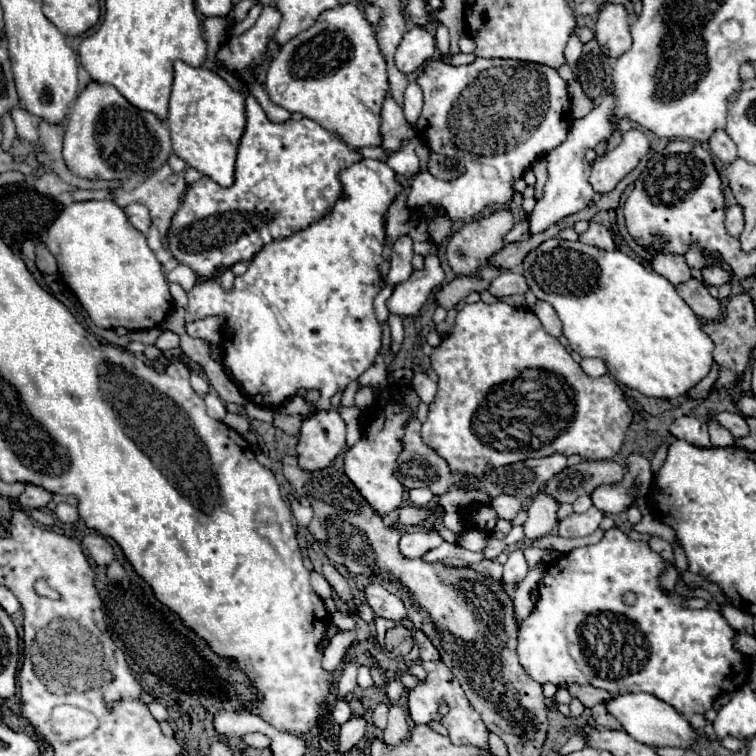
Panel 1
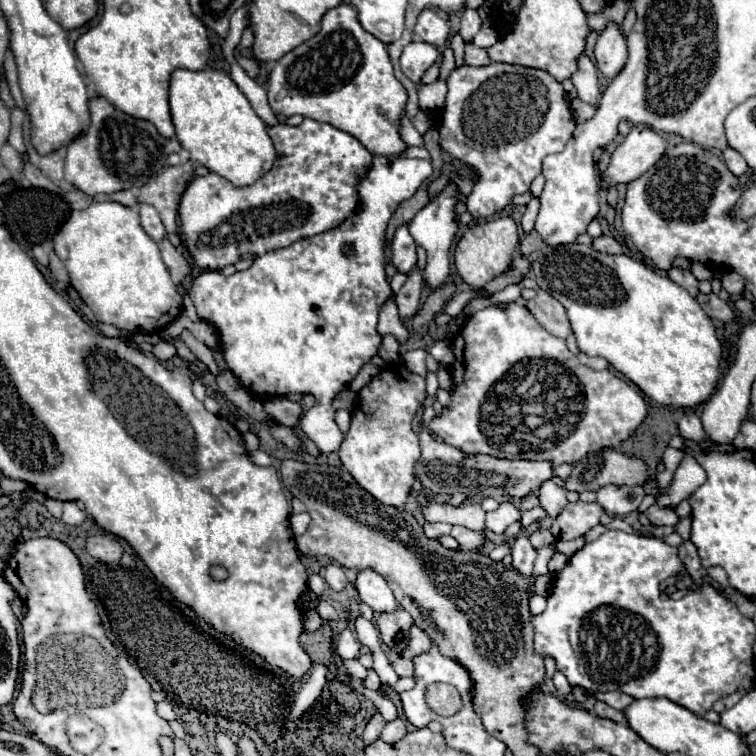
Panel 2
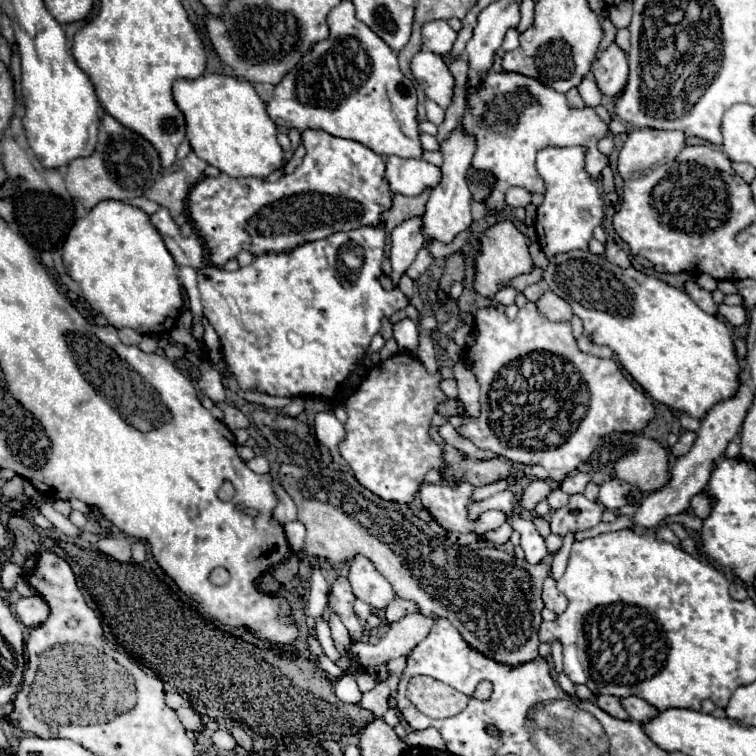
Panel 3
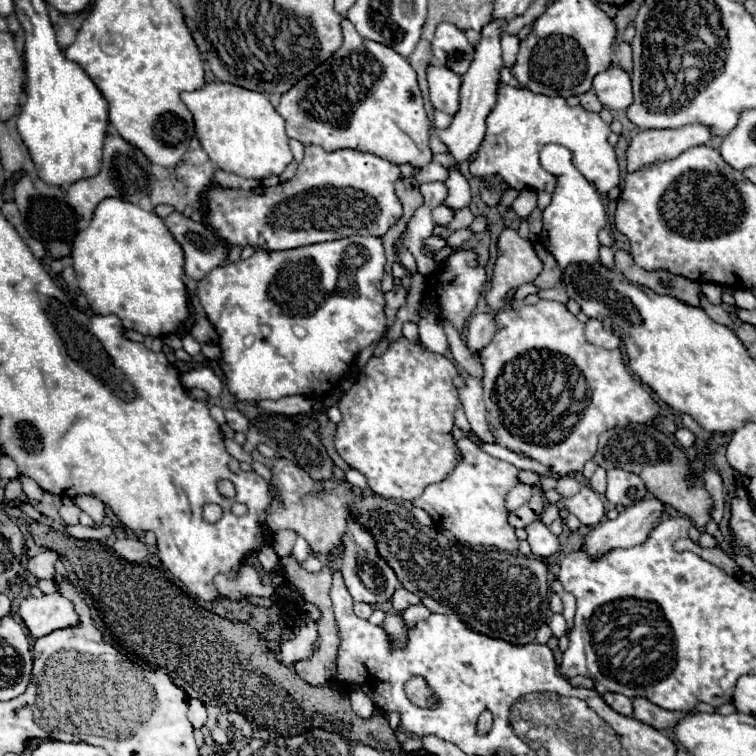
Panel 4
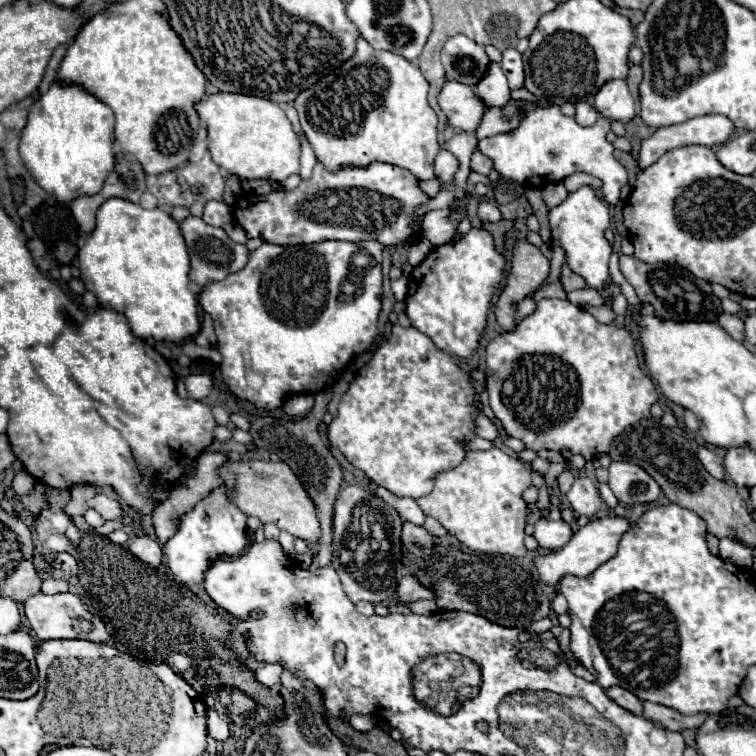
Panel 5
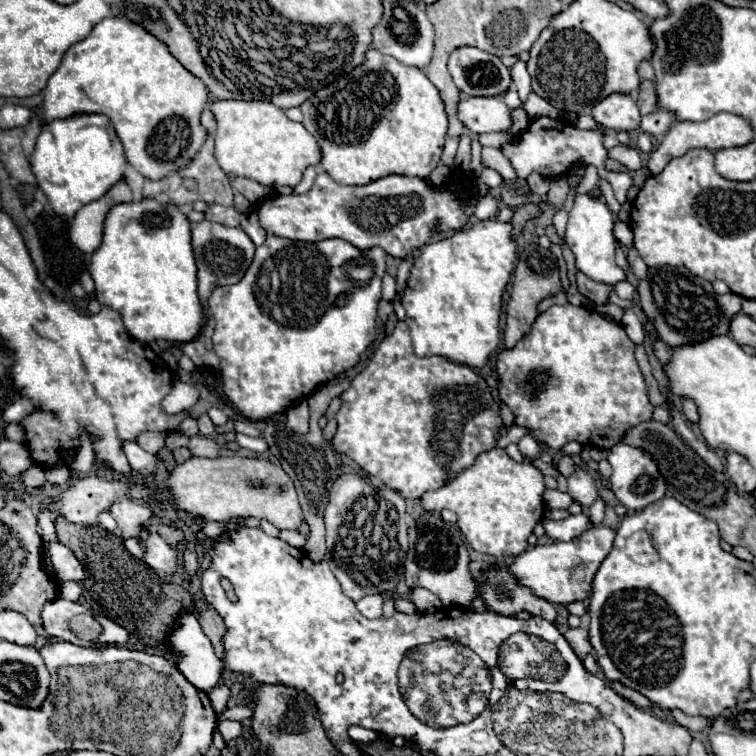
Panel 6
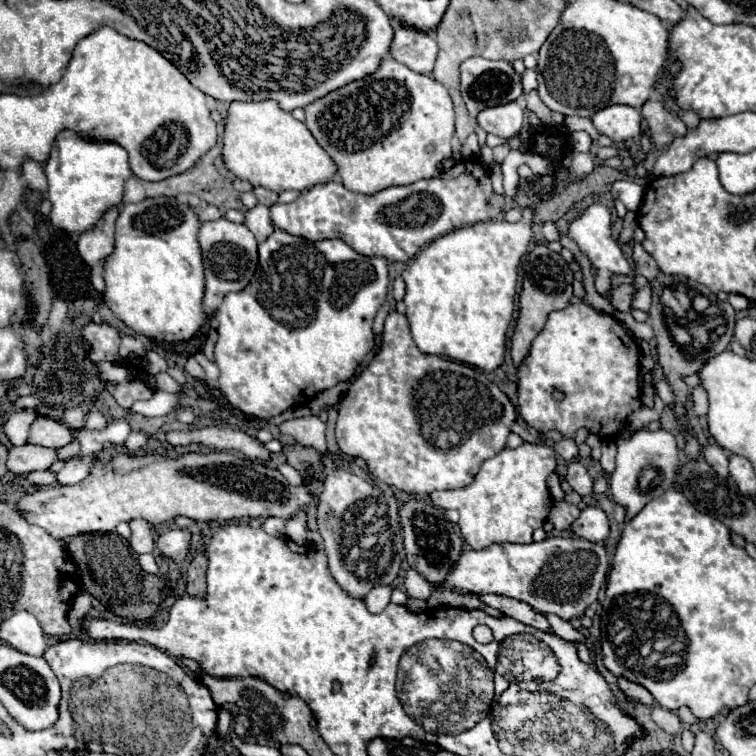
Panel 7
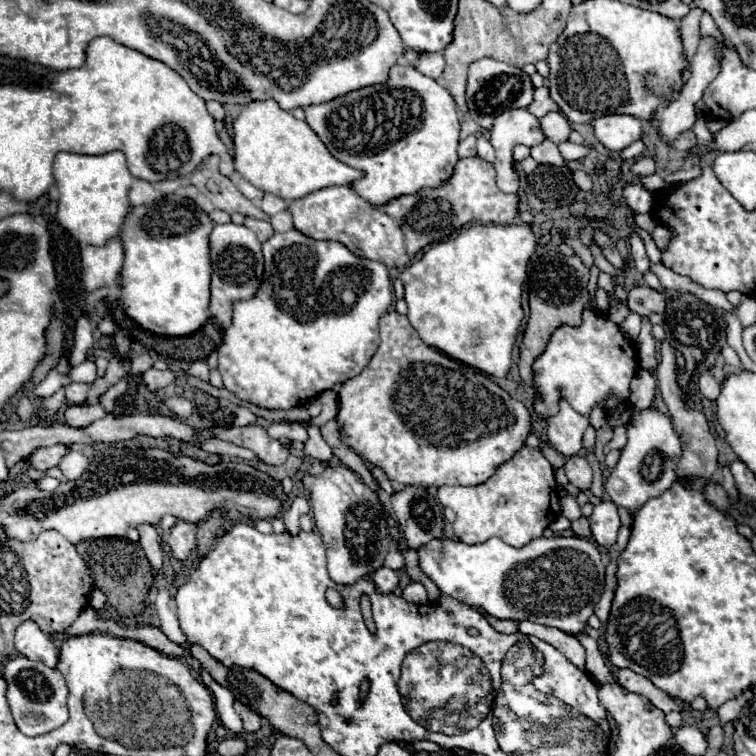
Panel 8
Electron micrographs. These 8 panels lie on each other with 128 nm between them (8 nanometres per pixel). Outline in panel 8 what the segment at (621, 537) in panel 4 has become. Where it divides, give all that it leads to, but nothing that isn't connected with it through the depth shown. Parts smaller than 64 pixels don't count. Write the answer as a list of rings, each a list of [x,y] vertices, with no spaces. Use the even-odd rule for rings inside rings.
[[[446,538],[424,546],[417,554],[422,571],[444,594],[464,604],[484,606],[496,618],[532,620],[562,632],[582,632],[604,592],[602,554],[588,538],[536,538],[522,548],[508,546],[500,538],[476,546]]]

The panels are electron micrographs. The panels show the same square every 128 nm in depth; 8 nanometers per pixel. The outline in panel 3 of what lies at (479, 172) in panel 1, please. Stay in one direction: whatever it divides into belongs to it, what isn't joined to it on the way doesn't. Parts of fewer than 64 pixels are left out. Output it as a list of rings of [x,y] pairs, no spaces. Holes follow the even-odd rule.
[[[490,70],[482,78],[480,86],[476,86],[476,88],[466,86],[466,110],[464,110],[464,118],[460,122],[460,128],[464,132],[466,132],[466,122],[468,120],[472,120],[472,124],[480,132],[480,138],[484,138],[482,146],[476,148],[476,152],[474,152],[474,162],[482,164],[482,166],[474,166],[474,168],[490,172],[496,178],[496,184],[494,184],[492,192],[484,200],[484,204],[486,204],[486,208],[490,212],[500,212],[504,208],[504,194],[512,186],[524,188],[528,192],[544,192],[544,182],[540,180],[540,176],[536,172],[536,154],[542,148],[564,148],[564,146],[576,146],[576,144],[588,146],[588,152],[586,152],[586,172],[592,178],[598,178],[600,172],[602,172],[602,168],[608,166],[608,158],[604,154],[600,154],[598,148],[596,148],[598,140],[608,134],[608,124],[602,122],[596,116],[594,108],[592,108],[592,112],[574,112],[566,104],[564,94],[556,92],[554,88],[542,84],[536,78],[518,74],[518,72],[492,72]]]

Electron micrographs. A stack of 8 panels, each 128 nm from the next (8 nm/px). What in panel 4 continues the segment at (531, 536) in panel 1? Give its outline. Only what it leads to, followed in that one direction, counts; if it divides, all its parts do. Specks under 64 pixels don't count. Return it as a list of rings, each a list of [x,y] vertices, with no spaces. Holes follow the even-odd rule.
[[[560,476],[558,478],[558,486],[556,486],[556,490],[558,490],[558,494],[562,496],[562,498],[570,498],[570,496],[574,496],[576,494],[576,478],[574,476]]]

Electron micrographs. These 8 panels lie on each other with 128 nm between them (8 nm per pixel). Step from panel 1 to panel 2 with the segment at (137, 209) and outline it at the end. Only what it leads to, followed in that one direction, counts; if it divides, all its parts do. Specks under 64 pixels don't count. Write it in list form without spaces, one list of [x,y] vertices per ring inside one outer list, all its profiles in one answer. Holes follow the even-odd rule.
[[[140,204],[138,214],[140,214],[140,224],[142,224],[144,232],[146,232],[150,238],[154,238],[156,242],[160,242],[160,240],[166,236],[166,232],[164,232],[164,226],[162,226],[162,222],[160,222],[160,216],[158,216],[156,208],[150,206],[150,204]]]

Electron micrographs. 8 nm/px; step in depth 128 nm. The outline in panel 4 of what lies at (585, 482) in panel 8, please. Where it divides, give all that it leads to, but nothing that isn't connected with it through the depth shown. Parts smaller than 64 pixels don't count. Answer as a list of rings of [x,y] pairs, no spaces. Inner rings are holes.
[[[584,486],[576,496],[564,500],[564,504],[566,504],[568,512],[574,514],[588,528],[598,526],[606,514],[604,498],[600,494],[596,494],[594,490],[590,490],[588,486]]]

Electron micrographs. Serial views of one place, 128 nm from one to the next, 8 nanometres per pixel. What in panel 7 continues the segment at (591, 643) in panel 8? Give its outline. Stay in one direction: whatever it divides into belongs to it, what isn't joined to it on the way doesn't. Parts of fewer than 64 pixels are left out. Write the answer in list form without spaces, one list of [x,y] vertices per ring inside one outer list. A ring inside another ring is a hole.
[[[546,614],[546,620],[550,622],[552,630],[554,630],[560,638],[564,638],[564,640],[572,640],[572,642],[580,642],[580,640],[584,642],[584,636],[580,636],[578,630],[574,630],[574,628],[570,626],[570,622],[562,620],[560,616],[556,616],[556,614]],[[660,706],[654,708],[652,716],[654,716],[654,722],[656,722],[662,730],[666,730],[668,734],[676,734],[676,732],[680,730],[680,726],[682,726],[680,720],[678,720],[678,716],[676,716],[672,710],[666,710],[666,708],[660,708]]]

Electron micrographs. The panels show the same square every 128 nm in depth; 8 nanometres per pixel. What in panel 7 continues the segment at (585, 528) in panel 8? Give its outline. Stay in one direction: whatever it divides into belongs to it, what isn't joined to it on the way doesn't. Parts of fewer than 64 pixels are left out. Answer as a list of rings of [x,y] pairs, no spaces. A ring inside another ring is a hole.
[[[556,502],[548,520],[554,524],[556,530],[568,530],[570,528],[570,522],[574,522],[578,518],[580,510],[574,506],[574,504],[568,504],[568,502]]]

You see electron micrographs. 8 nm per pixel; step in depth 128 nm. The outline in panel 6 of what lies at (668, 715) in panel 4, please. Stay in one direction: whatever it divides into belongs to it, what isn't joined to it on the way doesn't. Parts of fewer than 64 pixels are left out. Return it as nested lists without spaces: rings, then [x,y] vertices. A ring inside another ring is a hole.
[[[672,710],[670,716],[672,716],[674,722],[688,728],[690,732],[698,732],[698,730],[704,730],[708,726],[708,718],[704,718],[704,716],[688,716],[688,714],[680,712],[680,710]]]

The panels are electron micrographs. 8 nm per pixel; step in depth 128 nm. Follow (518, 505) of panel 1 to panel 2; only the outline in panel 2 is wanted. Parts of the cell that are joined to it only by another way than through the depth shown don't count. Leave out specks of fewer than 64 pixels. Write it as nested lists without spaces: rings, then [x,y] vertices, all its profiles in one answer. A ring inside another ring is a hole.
[[[514,504],[512,506],[500,506],[498,510],[486,514],[486,528],[496,532],[496,534],[502,534],[516,520],[520,520],[520,518],[518,518],[518,510],[514,508]]]

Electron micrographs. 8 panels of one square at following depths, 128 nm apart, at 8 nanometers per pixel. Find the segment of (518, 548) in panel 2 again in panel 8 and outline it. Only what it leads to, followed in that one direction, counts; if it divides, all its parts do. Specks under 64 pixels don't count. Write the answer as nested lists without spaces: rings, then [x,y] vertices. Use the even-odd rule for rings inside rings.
[[[598,502],[594,506],[594,512],[590,516],[590,530],[594,540],[600,546],[610,548],[616,544],[616,534],[620,528],[620,516],[616,510],[616,504],[612,502]]]

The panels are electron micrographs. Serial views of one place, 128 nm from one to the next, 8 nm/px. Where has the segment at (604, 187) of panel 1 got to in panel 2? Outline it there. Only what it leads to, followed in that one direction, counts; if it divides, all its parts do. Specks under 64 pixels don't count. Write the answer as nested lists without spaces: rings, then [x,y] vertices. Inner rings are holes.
[[[634,126],[626,140],[612,152],[610,164],[604,170],[606,186],[632,182],[642,176],[664,154],[666,140],[660,132],[648,126]]]

